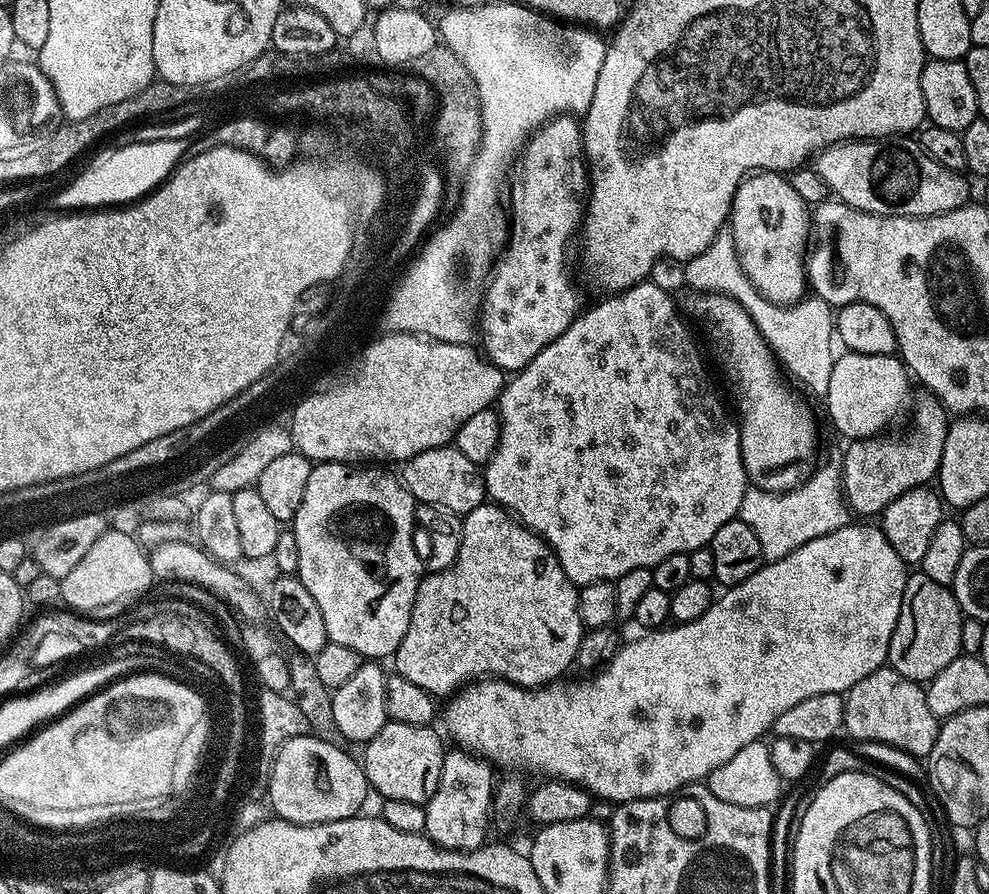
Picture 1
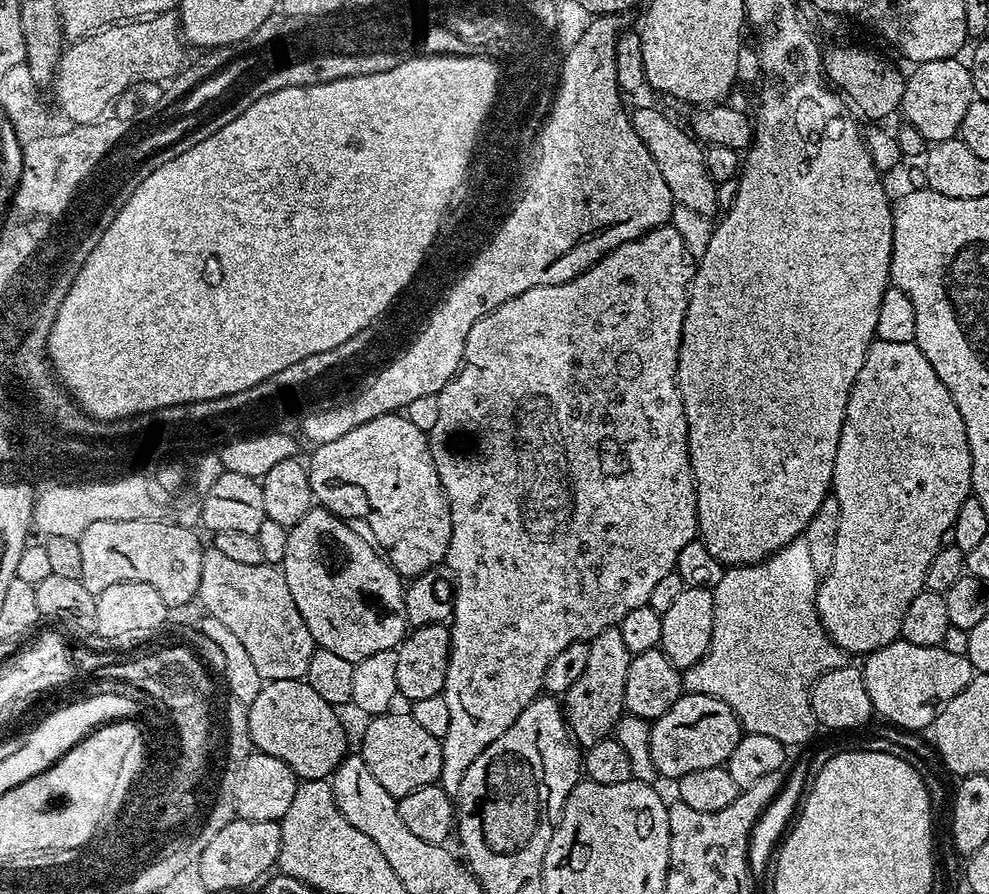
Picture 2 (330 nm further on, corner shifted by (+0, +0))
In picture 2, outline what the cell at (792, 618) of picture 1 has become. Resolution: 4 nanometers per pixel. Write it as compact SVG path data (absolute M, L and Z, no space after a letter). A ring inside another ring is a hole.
M875 339L869 346L866 362L862 362L862 370L858 370L858 378L854 378L854 386L846 402L846 418L842 422L842 434L838 438L838 454L834 458L831 495L838 498L838 506L842 510L842 522L838 522L838 546L834 549L834 566L829 572L823 573L816 589L816 609L829 638L838 647L843 648L845 653L877 652L882 646L893 644L900 636L906 606L914 602L919 592L925 591L930 562L934 562L934 554L938 554L946 537L951 533L954 518L958 518L958 510L962 510L962 502L966 502L972 495L970 442L966 438L966 426L962 422L962 414L958 414L958 406L954 406L954 398L950 398L950 390L942 386L942 378L934 374L934 366L926 362L926 354L922 354L922 350L914 342L907 344Z

